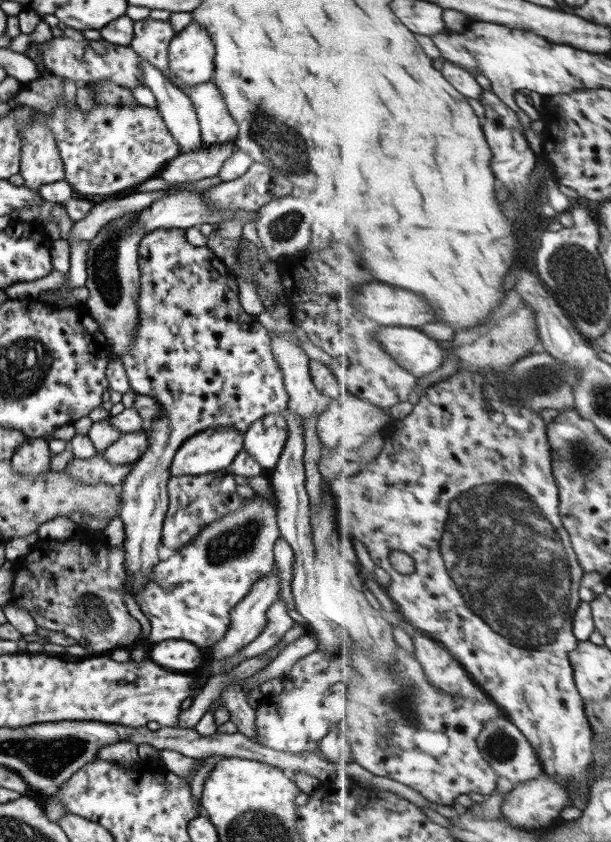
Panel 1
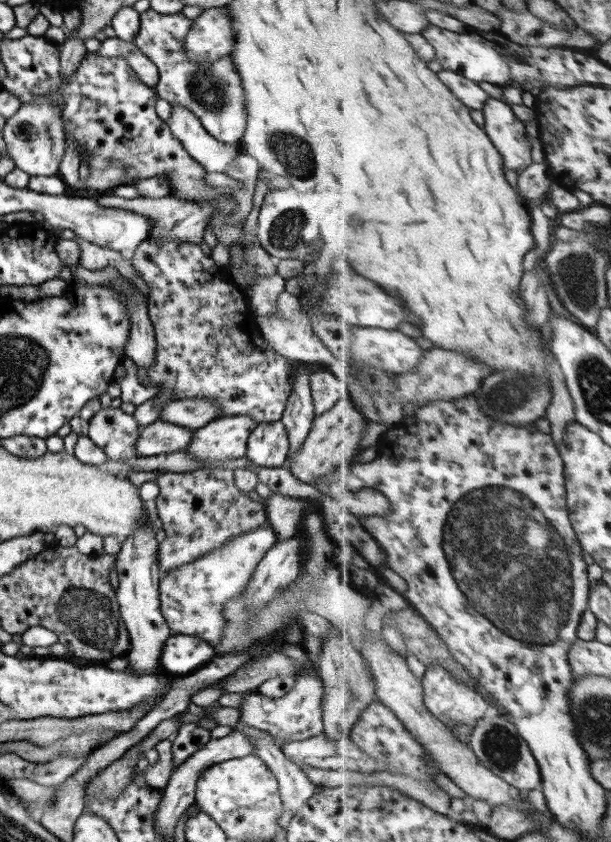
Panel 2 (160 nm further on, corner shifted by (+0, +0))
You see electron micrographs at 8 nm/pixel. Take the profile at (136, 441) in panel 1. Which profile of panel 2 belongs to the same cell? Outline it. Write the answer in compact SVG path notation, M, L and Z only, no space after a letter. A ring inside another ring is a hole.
M155 419L142 427L135 441L137 457L185 451L191 442L192 433L185 427Z

